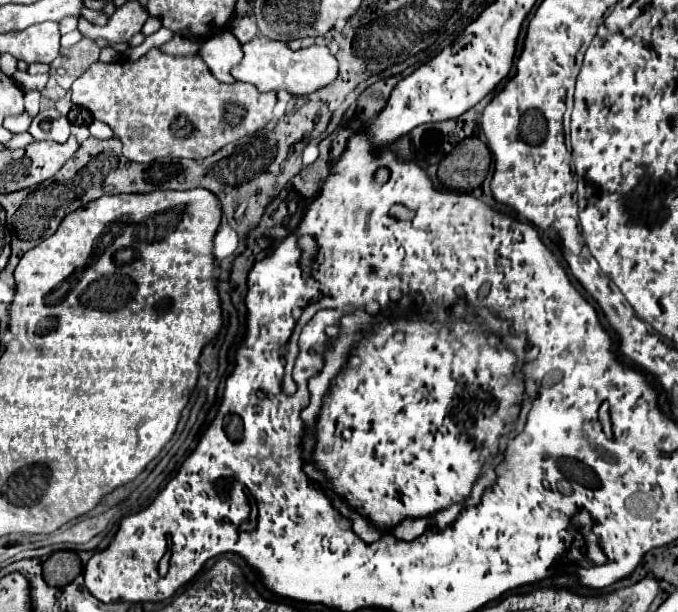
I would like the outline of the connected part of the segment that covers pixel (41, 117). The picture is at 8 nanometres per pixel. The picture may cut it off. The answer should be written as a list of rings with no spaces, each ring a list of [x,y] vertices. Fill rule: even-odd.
[[[55,110],[39,112],[29,128],[29,134],[35,136],[35,140],[53,140],[53,142],[65,142],[69,138],[69,120]]]

